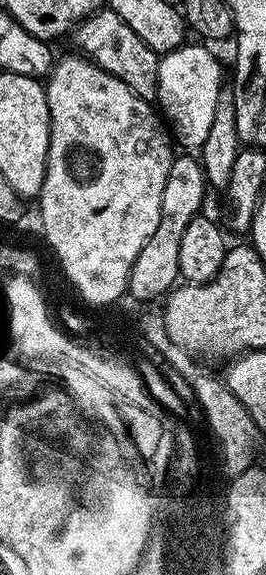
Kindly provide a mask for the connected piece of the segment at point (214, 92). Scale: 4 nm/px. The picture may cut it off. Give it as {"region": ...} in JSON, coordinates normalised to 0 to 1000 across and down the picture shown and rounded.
{"region":[[[692,75],[647,90],[617,94],[602,101],[594,117],[594,165],[586,177],[602,198],[617,203],[624,216],[647,228],[647,240],[695,256],[759,257],[778,235],[786,235],[789,216],[801,214],[805,195],[816,186],[816,172],[838,153],[831,143],[831,117],[805,96],[782,87],[782,80],[756,75],[714,78]]]}

